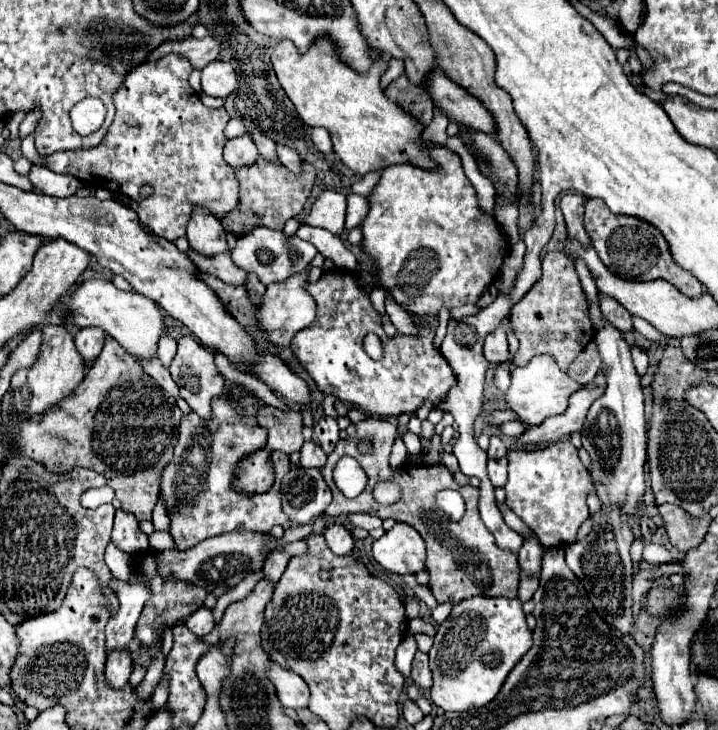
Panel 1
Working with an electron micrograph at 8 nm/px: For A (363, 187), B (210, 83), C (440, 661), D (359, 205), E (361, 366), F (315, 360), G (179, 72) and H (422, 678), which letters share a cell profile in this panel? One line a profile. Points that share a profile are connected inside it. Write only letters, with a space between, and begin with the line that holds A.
A
B
C
D
E F
G
H

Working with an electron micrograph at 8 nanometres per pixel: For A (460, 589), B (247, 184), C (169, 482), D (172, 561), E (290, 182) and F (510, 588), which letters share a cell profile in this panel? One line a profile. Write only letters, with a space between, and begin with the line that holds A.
A F
B E
C
D

